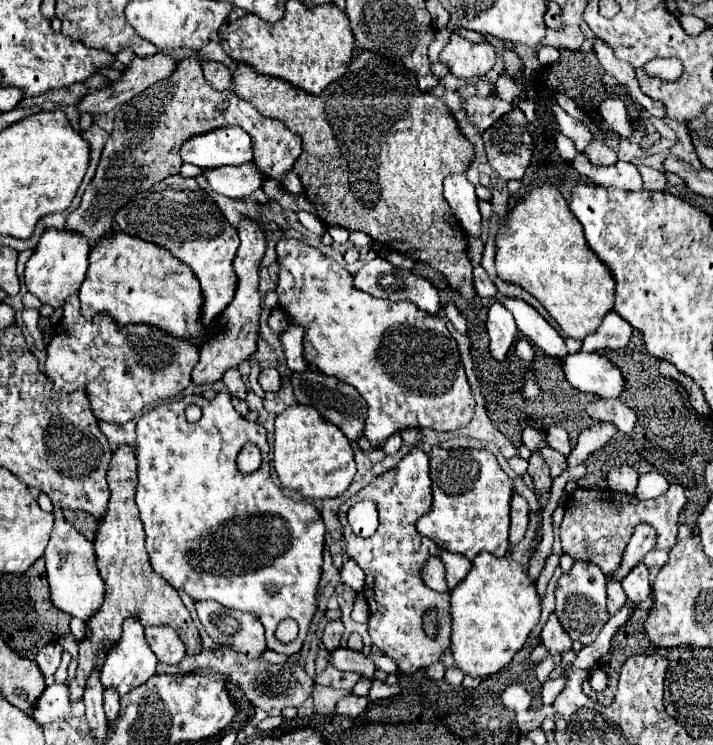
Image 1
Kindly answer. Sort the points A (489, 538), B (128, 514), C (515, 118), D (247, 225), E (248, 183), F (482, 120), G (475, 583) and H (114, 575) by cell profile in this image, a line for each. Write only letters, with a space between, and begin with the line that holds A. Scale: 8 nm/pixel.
A
B H
C
D
E
F
G

